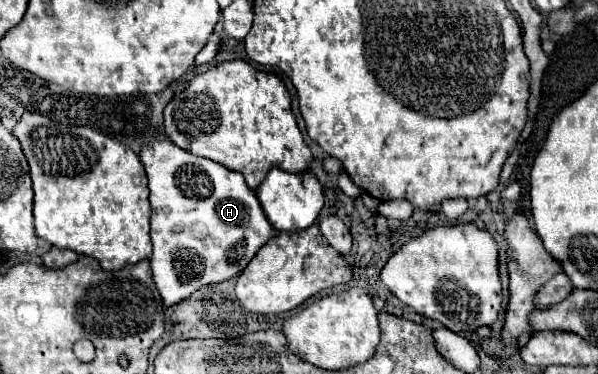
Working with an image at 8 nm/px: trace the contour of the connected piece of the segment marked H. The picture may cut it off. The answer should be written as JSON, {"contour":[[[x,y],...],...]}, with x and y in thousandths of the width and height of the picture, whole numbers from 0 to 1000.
{"contour":[[[279,366],[242,382],[232,425],[253,511],[253,725],[273,821],[309,805],[339,762],[396,741],[460,628],[426,511],[410,495],[403,463],[383,457],[353,425],[319,414]]]}

